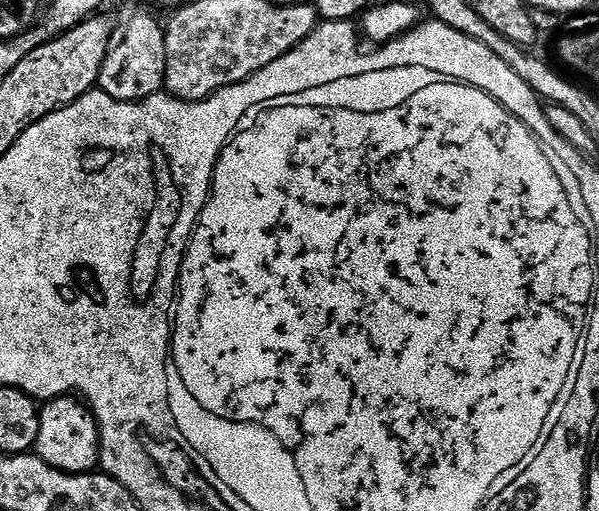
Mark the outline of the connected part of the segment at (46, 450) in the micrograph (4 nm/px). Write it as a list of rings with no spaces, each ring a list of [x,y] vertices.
[[[63,395],[60,399],[50,399],[41,407],[41,424],[35,448],[47,465],[70,475],[83,475],[98,466],[101,457],[101,431],[92,410],[80,398]]]

